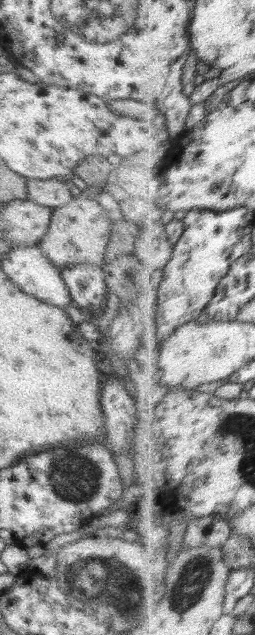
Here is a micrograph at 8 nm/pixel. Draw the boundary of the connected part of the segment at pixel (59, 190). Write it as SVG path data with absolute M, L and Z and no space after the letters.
M28 179L26 182L27 199L51 209L64 206L73 199L69 188L55 179Z

